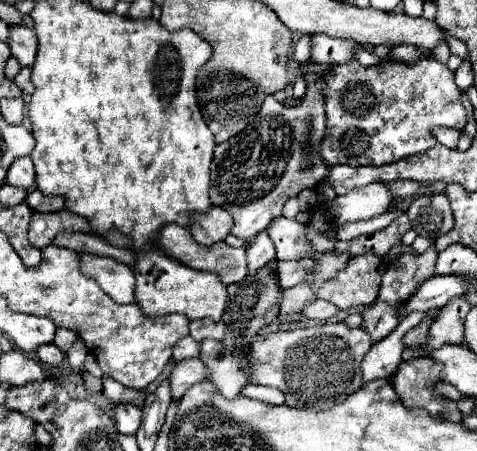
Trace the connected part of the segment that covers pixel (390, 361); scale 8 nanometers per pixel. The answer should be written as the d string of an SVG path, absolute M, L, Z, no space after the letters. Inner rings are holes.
M410 314L410 318L402 318L388 338L376 342L368 350L362 360L362 384L372 382L374 378L390 378L396 372L398 364L402 362L400 354L406 348L402 336L408 332L408 328L418 324L420 318L424 318L424 314Z

